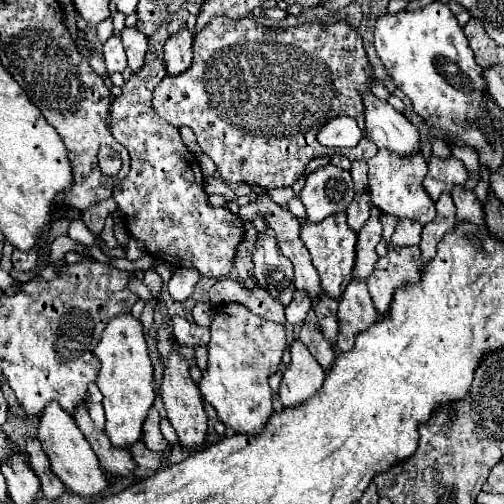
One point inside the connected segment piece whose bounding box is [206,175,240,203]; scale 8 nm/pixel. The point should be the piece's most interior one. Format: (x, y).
(214, 185)

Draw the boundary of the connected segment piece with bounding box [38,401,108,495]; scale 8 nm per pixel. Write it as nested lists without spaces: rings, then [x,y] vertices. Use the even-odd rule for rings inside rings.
[[[56,401],[48,403],[40,415],[38,423],[38,441],[50,459],[50,469],[62,479],[64,487],[76,495],[96,495],[106,489],[108,481],[96,461],[94,451],[88,447],[82,431],[74,425],[74,417],[68,415]]]

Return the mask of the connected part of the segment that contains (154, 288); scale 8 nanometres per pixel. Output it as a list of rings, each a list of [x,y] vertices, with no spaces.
[[[154,267],[150,271],[144,273],[144,285],[150,289],[152,297],[160,297],[160,291],[162,291],[162,279],[160,275],[154,271]]]

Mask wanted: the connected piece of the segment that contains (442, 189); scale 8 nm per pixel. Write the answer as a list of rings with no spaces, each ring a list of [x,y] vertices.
[[[430,155],[428,173],[424,177],[424,189],[434,201],[442,193],[450,193],[454,185],[464,185],[466,179],[468,179],[468,171],[462,161],[454,159],[452,155],[446,159]]]

